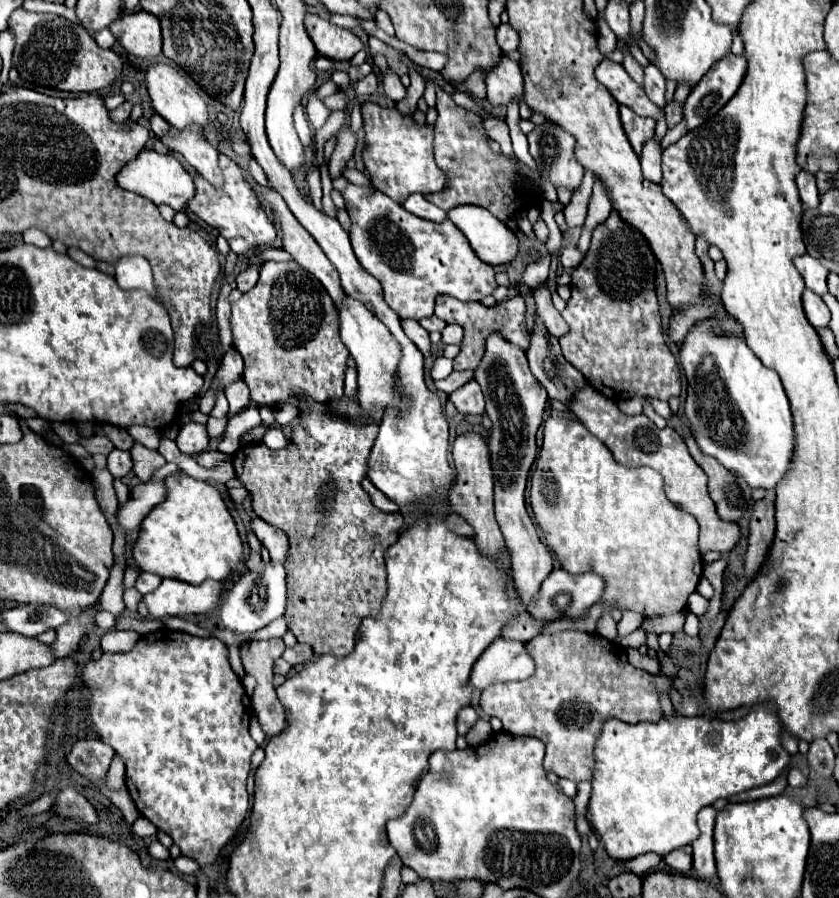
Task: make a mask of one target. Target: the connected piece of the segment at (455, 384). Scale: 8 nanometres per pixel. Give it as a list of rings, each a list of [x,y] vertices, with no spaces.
[[[453,371],[447,379],[435,381],[435,387],[437,387],[439,391],[445,391],[445,393],[449,395],[449,393],[457,391],[461,385],[469,383],[471,379],[473,379],[473,371]]]

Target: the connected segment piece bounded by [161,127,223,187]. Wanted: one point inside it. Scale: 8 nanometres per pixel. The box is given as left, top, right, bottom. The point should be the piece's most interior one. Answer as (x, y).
(203, 156)

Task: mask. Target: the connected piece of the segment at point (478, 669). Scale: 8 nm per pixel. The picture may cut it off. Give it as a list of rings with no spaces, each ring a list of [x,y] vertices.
[[[497,637],[477,659],[471,675],[475,689],[485,689],[499,681],[527,679],[535,671],[535,663],[523,641]]]

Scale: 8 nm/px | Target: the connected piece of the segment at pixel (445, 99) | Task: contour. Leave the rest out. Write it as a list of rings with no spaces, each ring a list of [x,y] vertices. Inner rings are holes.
[[[437,89],[437,121],[435,121],[435,161],[447,175],[447,185],[443,191],[427,195],[431,203],[449,211],[459,205],[479,205],[491,211],[499,221],[515,219],[523,209],[527,211],[535,203],[533,185],[521,175],[515,157],[505,157],[495,153],[489,145],[489,135],[483,127],[483,119],[477,113],[471,113],[459,107],[453,97],[443,89]],[[497,175],[505,175],[511,183],[513,197],[509,197],[497,183]]]

